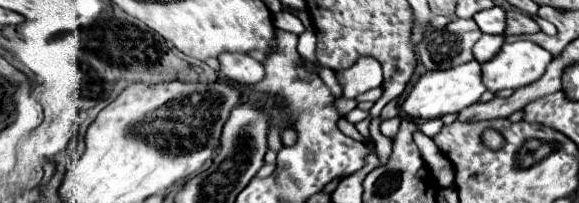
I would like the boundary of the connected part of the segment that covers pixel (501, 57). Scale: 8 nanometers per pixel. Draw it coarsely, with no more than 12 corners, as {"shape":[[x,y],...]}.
{"shape":[[532,41],[504,43],[482,65],[492,93],[544,75],[552,55]]}

